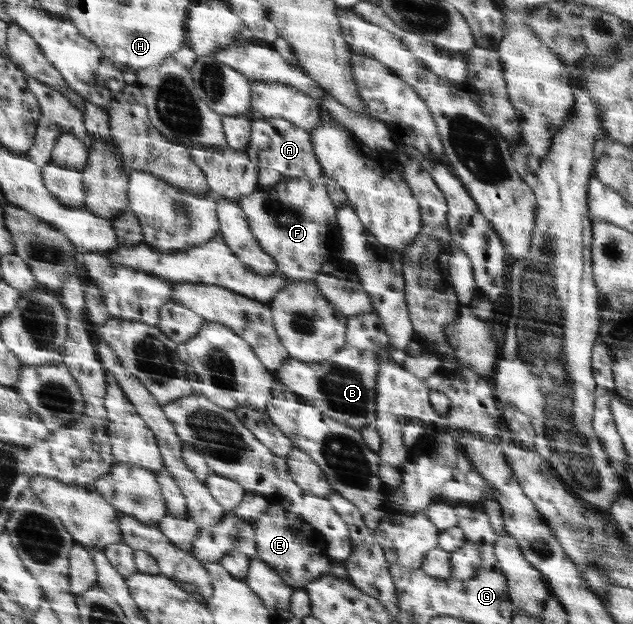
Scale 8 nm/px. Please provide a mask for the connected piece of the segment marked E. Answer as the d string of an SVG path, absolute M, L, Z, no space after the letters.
M273 502L271 504L273 510L269 510L269 514L252 522L256 536L257 558L271 566L288 586L295 590L305 588L315 579L329 575L330 559L325 548L310 544L309 538L311 538L311 532L315 532L314 528L309 526L305 519L287 512L286 508L281 508L277 504L279 503Z

